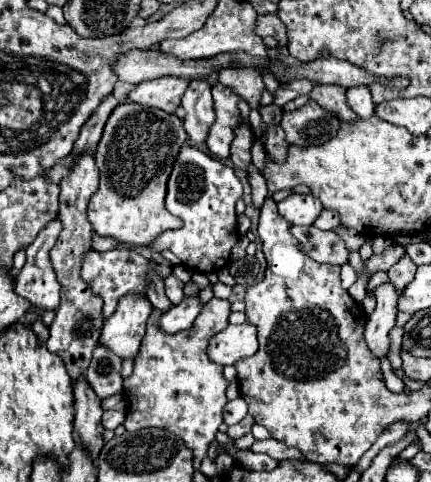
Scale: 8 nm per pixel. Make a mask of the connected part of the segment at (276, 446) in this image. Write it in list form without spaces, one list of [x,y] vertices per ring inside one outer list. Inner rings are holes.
[[[263,439],[263,441],[255,441],[251,445],[251,451],[253,453],[267,453],[273,459],[277,461],[285,461],[285,459],[295,459],[295,461],[307,461],[303,457],[303,453],[297,448],[287,447],[283,442],[277,441],[277,439]]]

